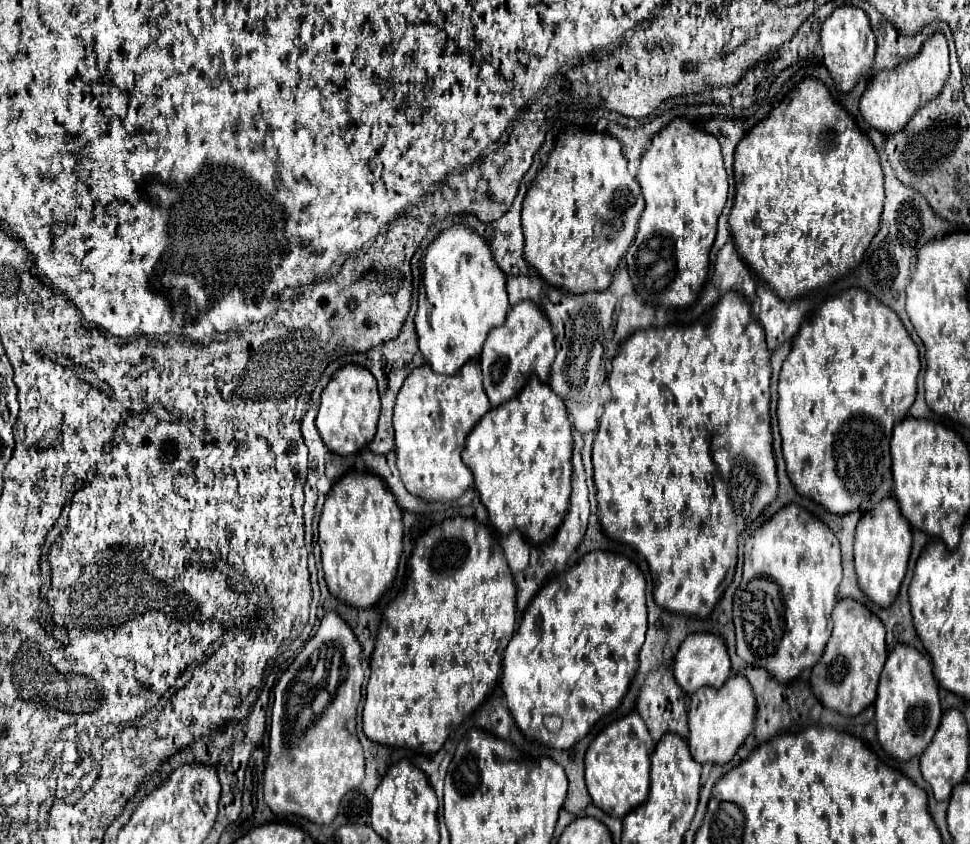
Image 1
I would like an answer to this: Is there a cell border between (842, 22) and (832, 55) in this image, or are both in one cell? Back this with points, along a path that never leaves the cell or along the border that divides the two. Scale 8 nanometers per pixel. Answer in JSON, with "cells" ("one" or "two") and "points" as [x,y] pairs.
{"cells":"one","points":[[837,30]]}

